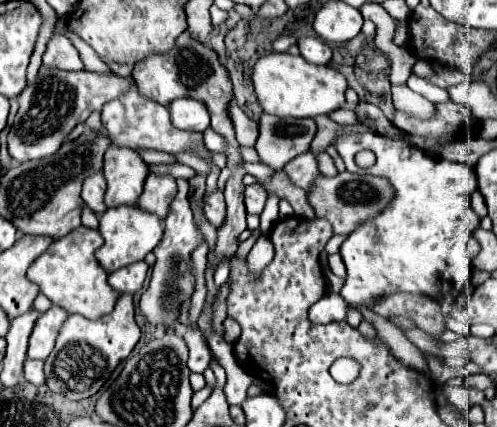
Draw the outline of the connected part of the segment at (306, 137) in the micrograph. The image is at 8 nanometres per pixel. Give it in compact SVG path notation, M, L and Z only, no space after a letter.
M263 112L255 150L263 164L277 170L309 150L315 130L313 118L279 118Z

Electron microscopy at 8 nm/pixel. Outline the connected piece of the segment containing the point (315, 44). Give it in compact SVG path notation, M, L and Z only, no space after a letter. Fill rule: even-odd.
M303 36L297 42L301 56L313 64L327 64L331 62L331 48L327 46L327 42L323 42L317 36Z

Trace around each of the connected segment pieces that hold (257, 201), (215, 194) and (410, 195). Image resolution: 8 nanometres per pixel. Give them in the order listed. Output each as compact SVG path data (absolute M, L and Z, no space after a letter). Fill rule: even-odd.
M251 184L245 188L245 208L249 214L261 214L267 202L267 192L259 184Z
M219 188L213 190L211 194L207 194L205 216L215 228L219 228L223 224L223 220L225 220L225 200L223 200L223 192Z
M343 132L333 140L333 146L337 148L349 172L387 178L393 188L393 198L387 204L387 208L383 208L383 212L379 212L371 220L361 222L341 244L341 258L347 266L347 278L341 290L345 302L357 302L369 308L373 300L391 292L423 294L435 301L439 301L443 294L452 294L453 310L449 316L456 316L455 314L467 305L474 292L465 291L469 289L466 287L470 285L472 261L475 257L469 254L468 247L471 247L471 244L477 246L476 256L480 252L480 245L473 237L473 230L479 226L479 216L471 210L475 172L467 164L435 162L417 146L403 144L403 140L387 140L373 132ZM361 150L373 150L377 156L377 162L367 170L355 164L355 154Z

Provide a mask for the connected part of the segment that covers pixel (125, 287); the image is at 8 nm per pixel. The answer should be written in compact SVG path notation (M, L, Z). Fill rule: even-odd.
M145 262L129 264L127 268L121 268L119 272L109 274L109 284L119 294L135 294L143 288L143 282L147 278L147 270L149 270L149 266Z

